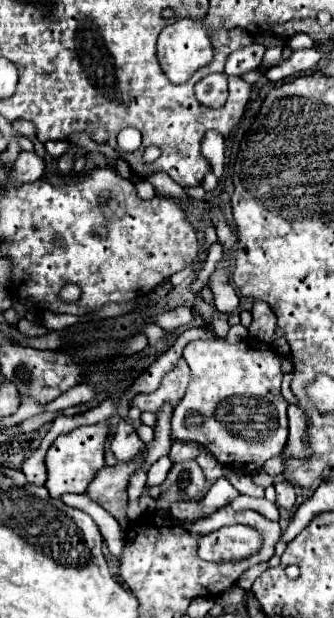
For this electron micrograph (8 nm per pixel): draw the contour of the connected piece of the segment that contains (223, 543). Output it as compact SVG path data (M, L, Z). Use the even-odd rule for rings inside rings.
M249 525L221 527L199 541L199 557L205 561L239 561L257 553L263 537Z

